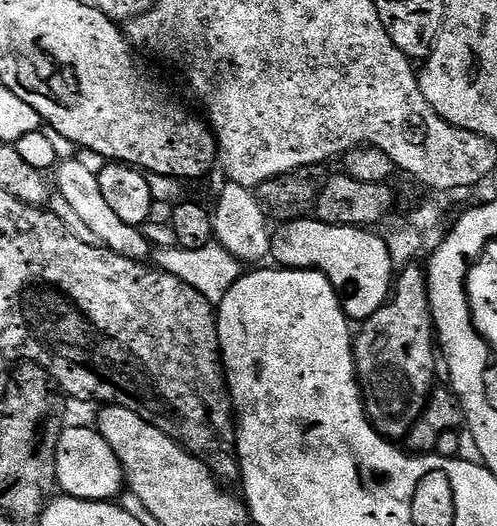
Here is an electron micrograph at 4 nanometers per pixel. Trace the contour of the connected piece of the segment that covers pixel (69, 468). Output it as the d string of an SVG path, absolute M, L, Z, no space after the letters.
M93 426L70 427L57 436L54 448L53 478L62 486L65 494L77 499L97 499L114 501L119 498L124 487L122 466L108 441Z

